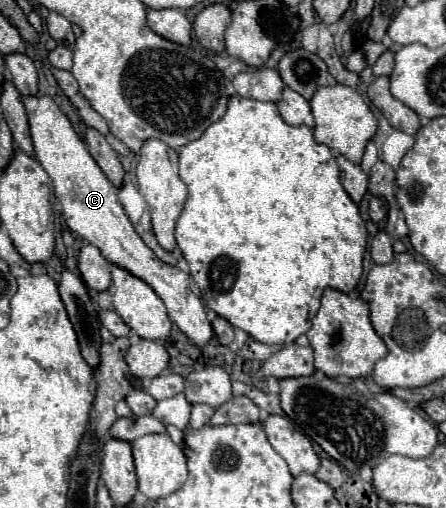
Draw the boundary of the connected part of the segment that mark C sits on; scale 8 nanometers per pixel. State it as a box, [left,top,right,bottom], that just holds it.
[21,96,213,346]

